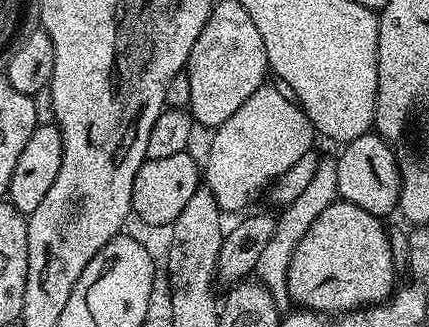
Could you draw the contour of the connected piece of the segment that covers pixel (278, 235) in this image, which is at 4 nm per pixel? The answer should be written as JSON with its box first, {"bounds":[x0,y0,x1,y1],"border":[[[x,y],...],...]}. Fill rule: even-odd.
{"bounds":[254,157,339,310],"border":[[[323,157],[312,174],[312,179],[308,182],[306,189],[300,194],[300,197],[291,204],[287,205],[282,216],[278,216],[271,241],[264,246],[263,253],[257,262],[254,274],[255,277],[263,284],[270,293],[273,294],[275,303],[280,310],[287,309],[290,299],[287,294],[287,272],[288,266],[291,265],[292,254],[295,253],[296,246],[304,238],[304,234],[308,232],[308,228],[312,226],[316,218],[320,216],[328,208],[339,199],[339,183],[337,181],[338,163],[333,158]]]}

